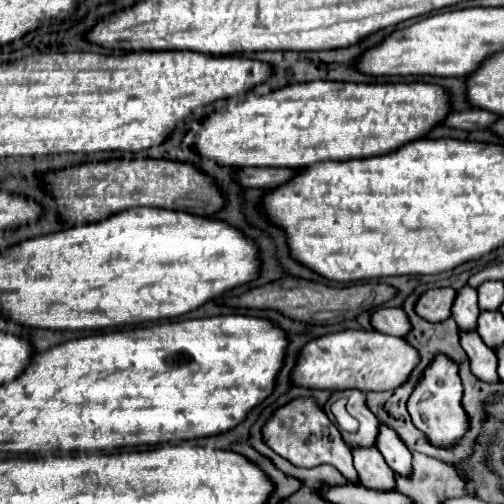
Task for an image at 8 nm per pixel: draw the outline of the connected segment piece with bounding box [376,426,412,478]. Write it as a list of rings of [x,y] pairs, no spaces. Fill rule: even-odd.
[[[380,426],[380,440],[376,440],[376,448],[382,452],[386,464],[400,476],[408,478],[412,474],[412,452],[406,444],[392,432],[392,428]]]

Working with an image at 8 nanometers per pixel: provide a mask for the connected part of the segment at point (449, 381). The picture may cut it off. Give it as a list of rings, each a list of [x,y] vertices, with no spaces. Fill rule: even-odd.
[[[438,356],[436,362],[424,372],[420,384],[414,388],[408,400],[408,412],[412,416],[414,426],[420,432],[424,432],[426,440],[434,448],[444,448],[444,450],[454,448],[456,442],[464,438],[464,434],[470,430],[470,420],[462,406],[462,396],[464,396],[464,390],[462,390],[456,364],[452,364],[452,360],[448,360],[446,356]],[[434,376],[438,376],[438,382],[432,380]]]

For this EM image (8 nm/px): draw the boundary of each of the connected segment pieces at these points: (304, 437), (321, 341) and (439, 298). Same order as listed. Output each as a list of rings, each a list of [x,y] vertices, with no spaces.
[[[298,398],[278,408],[274,412],[274,418],[262,428],[262,434],[264,434],[264,442],[274,452],[290,460],[294,466],[312,468],[318,464],[330,464],[340,470],[340,474],[348,480],[348,484],[358,484],[358,474],[352,466],[352,452],[344,448],[344,440],[338,428],[328,420],[328,416],[316,404],[314,398]]]
[[[344,330],[320,336],[302,348],[298,364],[292,372],[292,382],[294,386],[320,390],[384,392],[406,384],[418,364],[418,350],[404,338],[388,336],[376,330]]]
[[[434,288],[428,290],[416,304],[416,312],[428,322],[442,322],[450,318],[452,304],[456,300],[454,288]]]

